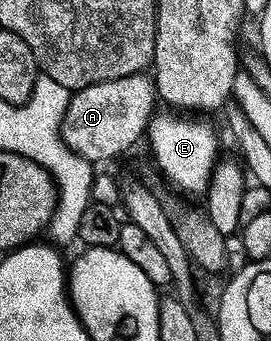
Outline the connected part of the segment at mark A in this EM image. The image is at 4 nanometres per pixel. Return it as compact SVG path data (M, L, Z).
M143 72L124 76L120 80L112 80L100 84L92 84L83 90L75 90L70 95L70 103L66 109L66 118L62 121L62 137L67 146L86 159L87 163L99 164L106 162L109 158L118 158L125 150L130 150L139 141L143 141L146 127L150 124L150 119L156 113L156 85L153 77L149 73Z

